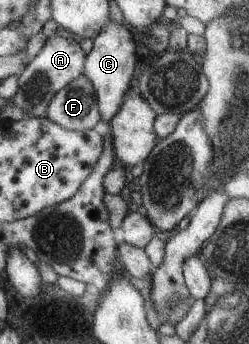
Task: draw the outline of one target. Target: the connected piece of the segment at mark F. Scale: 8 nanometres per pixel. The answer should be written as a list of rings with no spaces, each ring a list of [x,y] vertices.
[[[80,74],[58,90],[46,108],[46,119],[70,131],[93,129],[100,123],[92,84]]]

